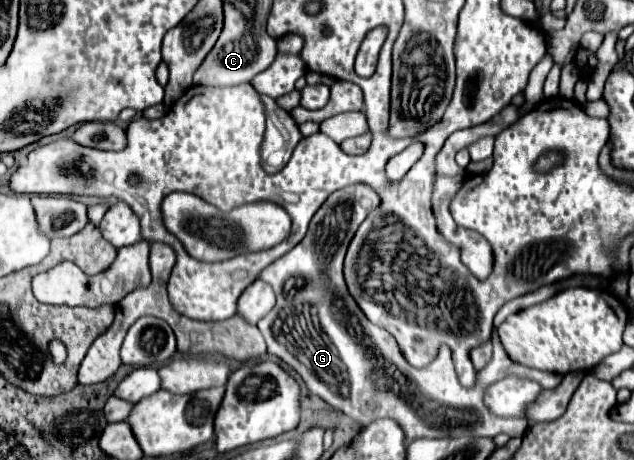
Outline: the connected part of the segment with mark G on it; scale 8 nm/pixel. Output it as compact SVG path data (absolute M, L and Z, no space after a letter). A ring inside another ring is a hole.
M365 185L335 191L313 215L305 239L259 273L259 279L271 283L277 295L275 309L257 323L267 341L267 351L291 365L303 377L311 393L319 395L333 409L343 411L359 427L356 436L377 417L397 420L408 440L457 435L495 437L499 433L507 433L511 437L523 435L527 423L489 415L481 403L483 389L505 375L531 377L533 381L541 383L543 389L555 389L563 379L561 375L515 363L503 349L497 331L493 331L491 361L479 371L477 387L463 389L455 381L451 351L447 347L441 349L439 357L427 369L411 367L401 355L395 337L383 327L373 325L349 295L343 277L343 259L357 227L365 221L369 211L377 207L377 203L377 193ZM313 311L317 315L313 315ZM377 367L381 373L379 383L383 383L383 387L379 387L373 379ZM395 389L403 389L403 393L399 395Z

